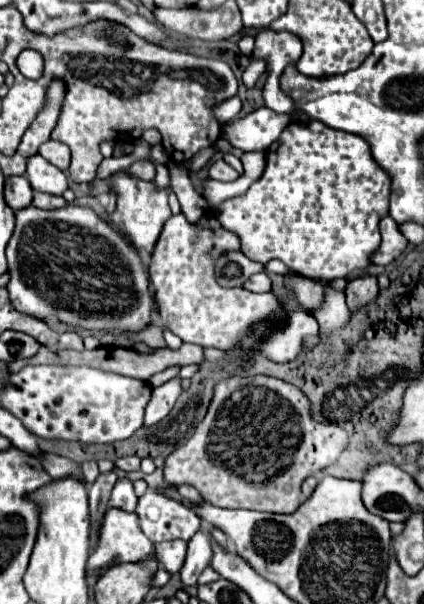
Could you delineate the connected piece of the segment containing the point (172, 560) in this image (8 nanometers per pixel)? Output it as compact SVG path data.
M185 540L155 544L155 554L159 556L159 562L169 574L175 574L181 570L181 564L185 564L185 552L187 552Z

